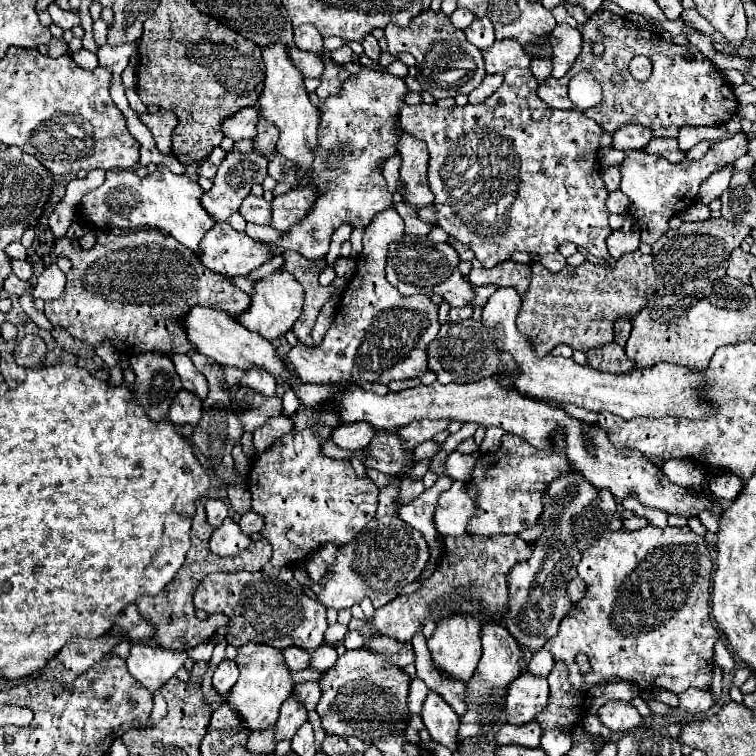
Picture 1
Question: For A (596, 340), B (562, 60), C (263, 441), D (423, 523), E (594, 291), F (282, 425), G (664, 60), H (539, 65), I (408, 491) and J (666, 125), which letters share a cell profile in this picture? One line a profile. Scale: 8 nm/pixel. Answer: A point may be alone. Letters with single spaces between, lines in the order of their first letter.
A E
B
C F
D
G J
H
I

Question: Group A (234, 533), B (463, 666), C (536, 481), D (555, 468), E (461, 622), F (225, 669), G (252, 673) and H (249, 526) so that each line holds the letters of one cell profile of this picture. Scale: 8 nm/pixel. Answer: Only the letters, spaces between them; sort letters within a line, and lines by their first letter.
A
B E
C D
F
G
H

